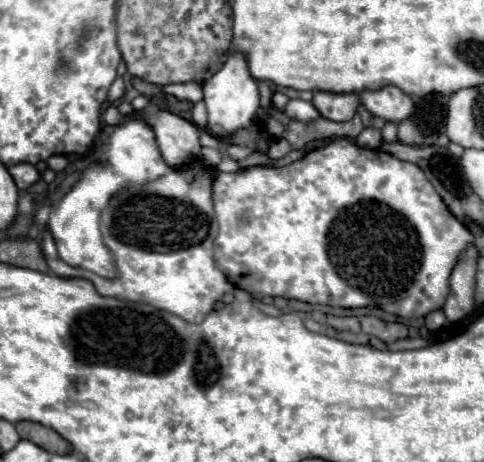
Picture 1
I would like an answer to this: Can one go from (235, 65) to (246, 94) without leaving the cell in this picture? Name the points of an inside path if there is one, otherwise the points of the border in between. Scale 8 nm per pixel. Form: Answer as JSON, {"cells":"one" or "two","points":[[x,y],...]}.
{"cells":"one","points":[[238,79],[245,95]]}

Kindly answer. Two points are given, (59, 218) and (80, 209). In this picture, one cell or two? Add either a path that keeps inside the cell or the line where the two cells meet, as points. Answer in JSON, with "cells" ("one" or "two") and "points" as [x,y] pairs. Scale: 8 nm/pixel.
{"cells":"one","points":[[66,212]]}

